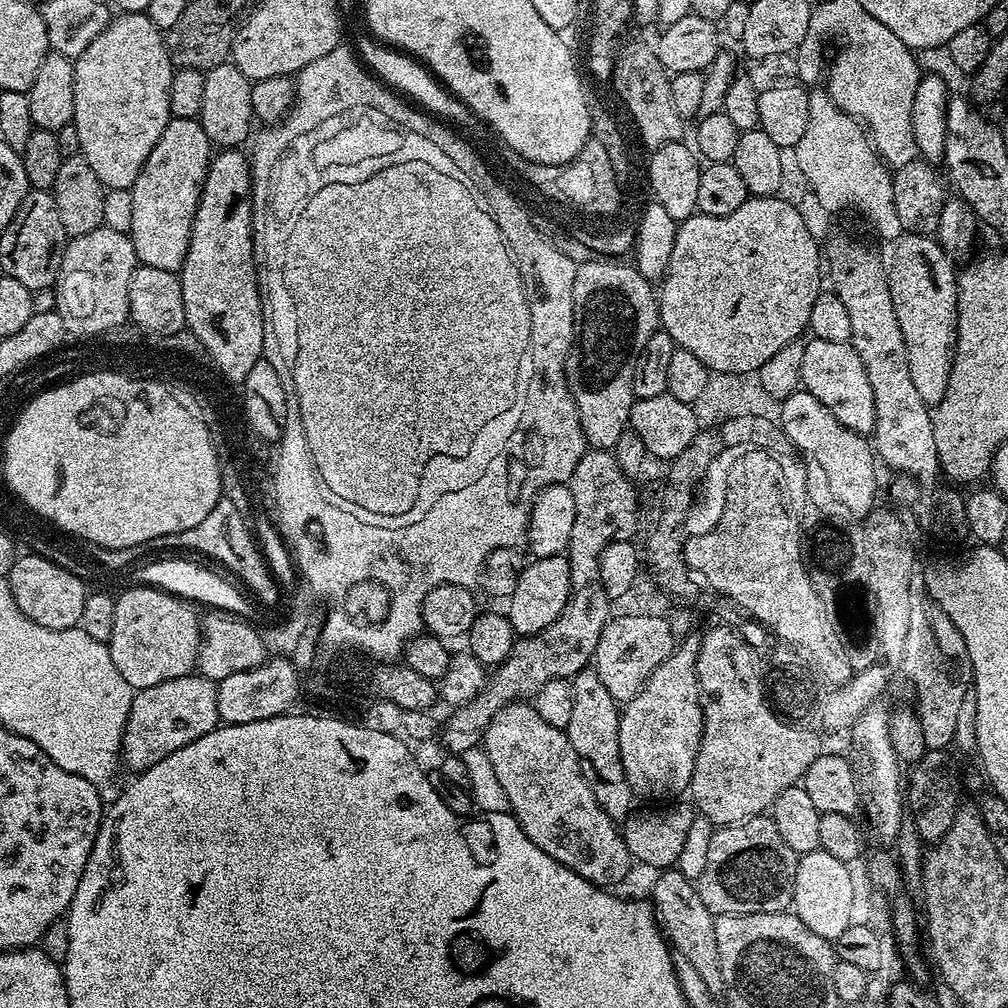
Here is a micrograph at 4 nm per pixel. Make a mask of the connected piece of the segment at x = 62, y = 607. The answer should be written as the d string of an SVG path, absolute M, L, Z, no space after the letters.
M20 554L6 579L10 594L14 594L14 602L18 602L18 610L22 610L26 618L38 622L38 626L46 626L50 630L66 630L79 625L89 589L85 581L70 574L70 570L62 570L62 566L35 554Z

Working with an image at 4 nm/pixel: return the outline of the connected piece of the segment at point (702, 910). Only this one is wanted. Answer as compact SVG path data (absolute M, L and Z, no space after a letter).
M678 868L663 869L652 888L652 902L658 915L659 923L671 947L690 962L690 966L705 980L710 994L721 997L725 983L722 982L721 963L718 961L718 944L714 935L712 912L702 902L697 885L686 878Z

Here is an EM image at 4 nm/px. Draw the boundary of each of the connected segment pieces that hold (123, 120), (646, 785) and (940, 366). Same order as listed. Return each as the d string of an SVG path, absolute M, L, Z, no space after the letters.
M125 12L117 17L117 20L116 17L109 19L106 30L102 30L102 34L98 34L98 38L94 38L94 42L90 42L90 46L86 46L86 50L82 50L82 54L75 57L72 66L74 70L74 114L71 123L78 130L80 155L86 158L86 162L90 162L90 167L94 169L94 174L98 174L105 189L131 189L146 162L146 158L150 158L150 150L154 150L158 138L162 138L162 130L166 130L168 121L173 117L170 110L170 82L172 81L174 65L165 44L165 33L158 26L154 26L154 22L150 22L148 15L143 12Z
M688 634L682 642L677 643L671 655L663 660L652 672L650 678L643 684L642 690L634 699L627 701L621 709L621 716L619 720L619 757L622 758L623 773L626 774L627 782L631 786L633 795L637 797L652 798L654 802L662 802L667 798L672 798L678 795L682 790L687 791L691 785L693 770L696 769L697 754L700 752L701 734L704 729L704 709L703 697L700 694L700 684L697 682L697 654L700 653L701 635Z
M908 233L897 235L891 241L892 253L886 256L886 267L888 269L888 285L890 286L890 299L894 301L894 314L898 314L898 326L902 326L902 342L906 342L906 362L910 362L910 382L914 382L916 392L922 397L922 402L930 406L938 405L942 398L946 398L946 390L950 386L950 374L956 357L956 339L958 338L958 294L960 286L958 283L958 268L952 265L953 257L936 238L931 235L920 235Z

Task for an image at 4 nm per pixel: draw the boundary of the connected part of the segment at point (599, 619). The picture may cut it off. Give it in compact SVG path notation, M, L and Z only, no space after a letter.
M588 448L582 458L578 458L578 466L574 466L574 474L566 481L570 493L574 496L574 526L570 531L569 544L566 551L570 562L570 598L566 598L566 606L562 606L562 614L546 630L542 630L533 636L522 636L512 644L512 653L503 660L495 669L496 677L485 683L482 691L470 702L463 706L451 709L448 721L443 721L442 731L438 740L449 753L462 754L471 748L481 747L486 726L492 720L494 714L505 704L512 701L527 701L536 695L546 682L555 680L572 680L580 672L585 671L593 663L598 646L598 638L602 638L602 630L608 625L610 619L610 599L606 589L602 586L602 577L599 570L599 562L602 552L606 550L613 540L621 535L620 528L624 528L623 535L632 538L636 532L636 506L637 485L633 483L627 474L620 469L615 455L603 448Z

